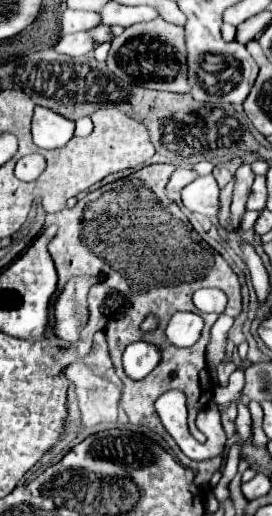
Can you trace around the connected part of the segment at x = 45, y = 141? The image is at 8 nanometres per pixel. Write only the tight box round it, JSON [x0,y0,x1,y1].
[33,106,75,150]

